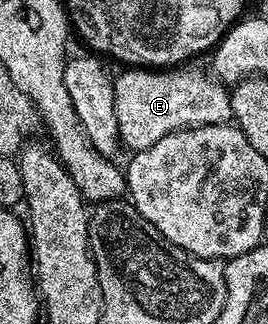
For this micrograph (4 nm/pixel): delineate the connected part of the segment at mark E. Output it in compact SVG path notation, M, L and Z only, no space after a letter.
M127 67L123 74L113 81L115 90L115 114L119 128L119 140L128 150L138 151L153 147L157 139L175 133L178 129L196 129L202 125L226 125L232 120L231 95L226 84L220 83L214 76L202 73L191 67L175 67L170 71L160 71L155 67Z

